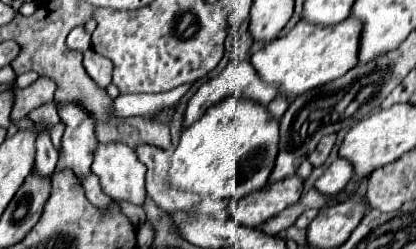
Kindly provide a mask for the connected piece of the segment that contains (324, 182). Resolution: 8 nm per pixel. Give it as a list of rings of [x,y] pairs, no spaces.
[[[337,157],[327,167],[327,171],[317,179],[315,187],[321,193],[325,193],[325,195],[337,195],[351,177],[353,177],[353,165],[351,165],[351,161],[345,161],[343,157]]]

